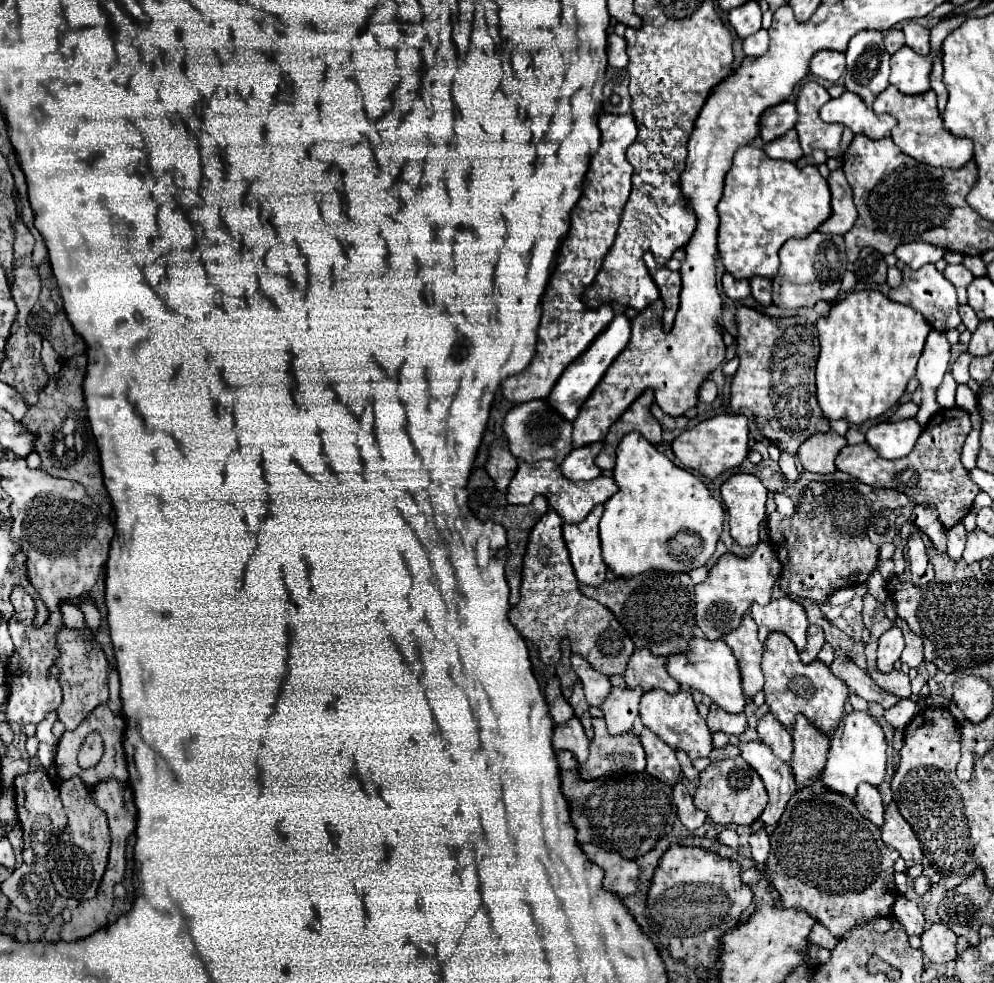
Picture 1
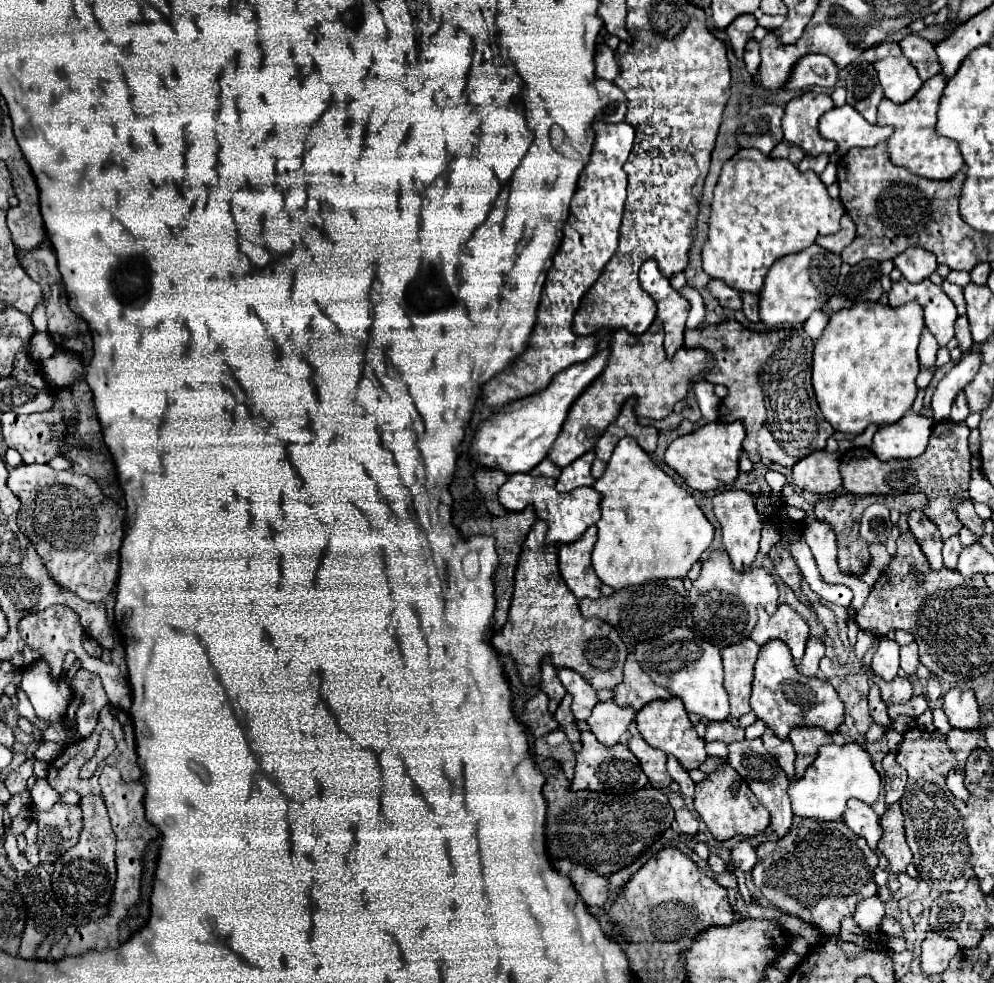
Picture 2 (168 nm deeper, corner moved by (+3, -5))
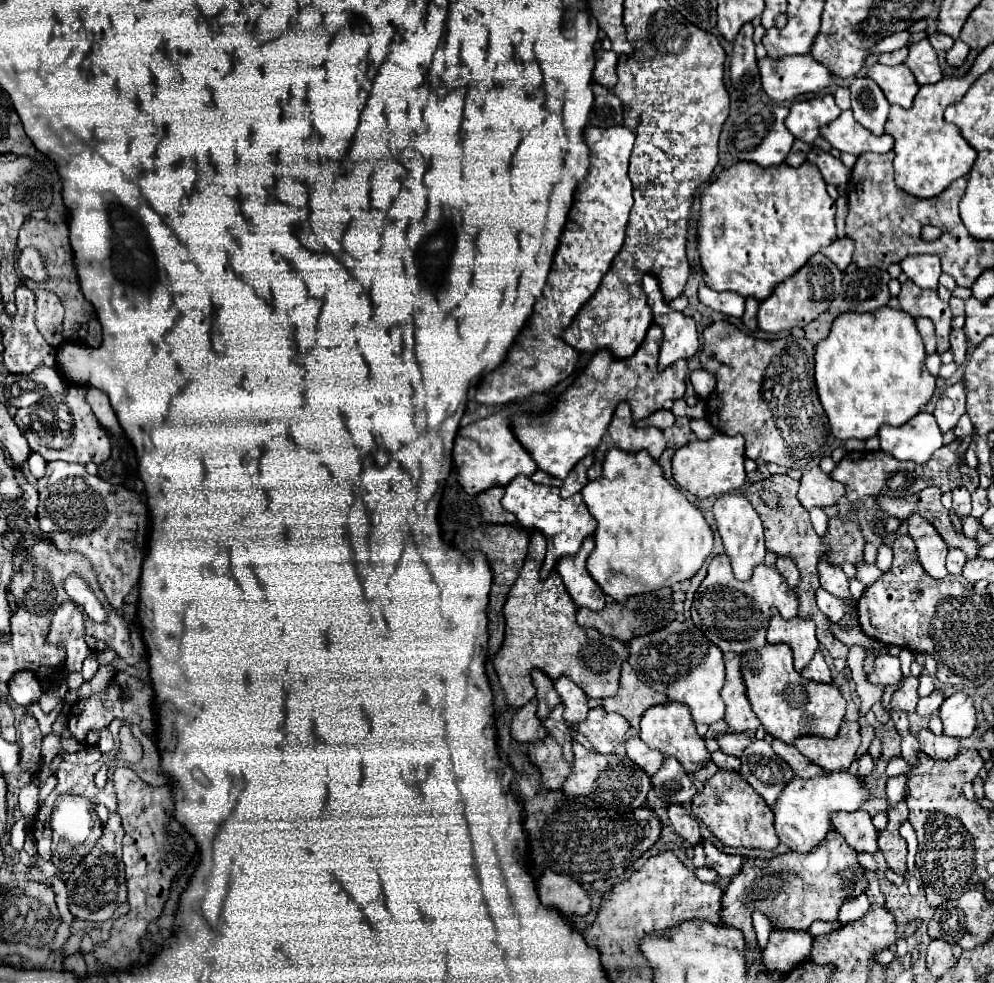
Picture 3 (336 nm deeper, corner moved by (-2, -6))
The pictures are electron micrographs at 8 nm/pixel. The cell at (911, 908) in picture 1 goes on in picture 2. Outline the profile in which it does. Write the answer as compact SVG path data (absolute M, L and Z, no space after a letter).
M882 918L882 922L880 922L880 930L884 932L884 934L888 934L888 936L902 936L902 926L898 924L898 920L894 920L894 918Z

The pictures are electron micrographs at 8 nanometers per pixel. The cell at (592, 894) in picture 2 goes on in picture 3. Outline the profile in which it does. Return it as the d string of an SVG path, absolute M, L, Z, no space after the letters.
M545 871L537 883L543 905L557 907L563 915L587 915L591 911L589 893L571 877Z

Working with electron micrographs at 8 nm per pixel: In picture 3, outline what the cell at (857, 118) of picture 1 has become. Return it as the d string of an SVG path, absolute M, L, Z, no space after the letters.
M843 111L835 121L821 127L821 137L829 141L831 147L851 155L861 155L867 151L887 153L893 149L893 137L889 133L879 137L873 135L853 119L851 111Z

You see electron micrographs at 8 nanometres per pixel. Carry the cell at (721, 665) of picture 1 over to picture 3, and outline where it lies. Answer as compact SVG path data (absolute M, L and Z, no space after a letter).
M673 621L669 627L653 633L655 643L647 643L647 635L631 639L629 663L637 671L643 683L649 683L659 693L665 693L669 701L685 703L691 709L695 723L713 725L723 719L725 703L719 695L725 681L723 651L705 637L687 633L687 625Z

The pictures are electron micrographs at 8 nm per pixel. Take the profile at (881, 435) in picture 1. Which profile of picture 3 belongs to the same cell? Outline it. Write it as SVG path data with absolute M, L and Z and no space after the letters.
M919 413L901 427L881 425L881 451L901 461L927 463L927 459L943 445L941 429L931 413Z

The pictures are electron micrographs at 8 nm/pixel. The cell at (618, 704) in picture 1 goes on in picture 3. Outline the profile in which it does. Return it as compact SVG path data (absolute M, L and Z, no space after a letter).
M601 707L591 709L587 719L577 723L573 731L581 731L599 753L613 753L615 747L625 739L629 721L617 713L607 713Z

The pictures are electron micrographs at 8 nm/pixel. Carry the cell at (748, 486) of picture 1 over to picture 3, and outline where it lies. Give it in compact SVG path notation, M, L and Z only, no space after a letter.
M727 493L727 495L721 495L715 501L713 515L715 515L717 529L719 529L719 535L723 539L723 545L725 545L725 553L731 559L733 575L739 581L747 581L751 577L753 569L759 563L763 563L763 559L765 559L765 539L763 539L761 519L757 519L757 511L753 509L753 505L749 503L749 499L745 495Z

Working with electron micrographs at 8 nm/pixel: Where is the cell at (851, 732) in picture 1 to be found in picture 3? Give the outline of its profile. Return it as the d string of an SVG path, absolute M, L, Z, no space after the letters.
M853 769L831 771L823 777L801 779L793 777L783 793L779 795L773 813L775 813L775 831L791 851L807 853L813 849L821 839L825 839L827 831L831 829L831 813L835 811L857 811L871 799L869 787L863 779L855 775Z

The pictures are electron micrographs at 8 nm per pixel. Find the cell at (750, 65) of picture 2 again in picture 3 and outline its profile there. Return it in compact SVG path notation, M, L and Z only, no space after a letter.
M790 55L781 57L781 59L763 57L757 61L757 67L761 71L763 91L777 103L793 101L795 97L799 97L803 93L821 93L823 89L827 89L831 85L829 69L823 63L815 61L811 55Z

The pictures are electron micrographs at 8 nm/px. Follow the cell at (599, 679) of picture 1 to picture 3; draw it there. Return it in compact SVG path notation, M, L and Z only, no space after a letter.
M559 677L555 681L555 689L563 699L563 705L565 705L563 717L567 719L567 723L577 725L577 723L585 721L587 713L589 713L585 691L581 691L581 687L575 685L569 677Z

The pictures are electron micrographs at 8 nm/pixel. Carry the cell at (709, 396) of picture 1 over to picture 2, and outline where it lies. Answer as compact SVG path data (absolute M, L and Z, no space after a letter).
M698 380L692 384L694 386L694 394L696 394L696 400L700 404L700 410L702 410L702 418L706 422L712 422L716 420L718 416L718 404L720 404L720 398L714 394L714 386L706 380Z

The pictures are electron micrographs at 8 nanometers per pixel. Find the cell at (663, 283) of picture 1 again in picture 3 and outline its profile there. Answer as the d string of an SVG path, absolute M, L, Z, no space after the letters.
M647 273L643 277L643 289L649 297L649 305L653 307L653 321L663 327L659 369L669 367L677 359L693 357L699 349L695 319L669 307L661 293L661 285L653 273Z

